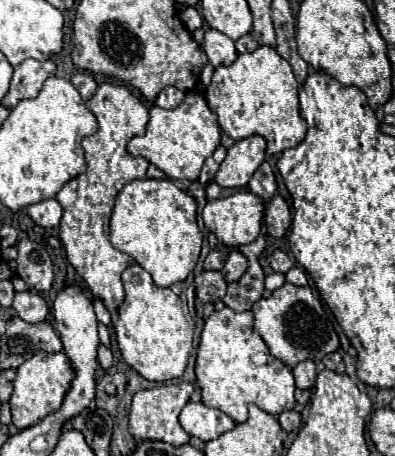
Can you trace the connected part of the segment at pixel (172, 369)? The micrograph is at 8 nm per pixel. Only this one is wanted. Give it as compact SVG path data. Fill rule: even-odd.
M132 263L122 273L122 283L124 283L126 299L118 309L118 319L114 327L124 361L148 381L164 383L182 377L188 365L188 357L194 350L195 323L190 315L187 301L182 305L181 298L176 293L172 293L172 289L156 287L152 277L138 263Z

